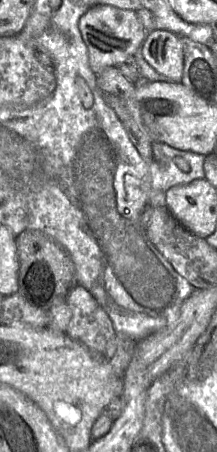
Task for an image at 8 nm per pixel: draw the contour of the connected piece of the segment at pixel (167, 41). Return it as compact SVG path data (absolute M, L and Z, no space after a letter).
M166 29L146 33L140 46L147 63L171 82L182 83L184 51L182 37Z

